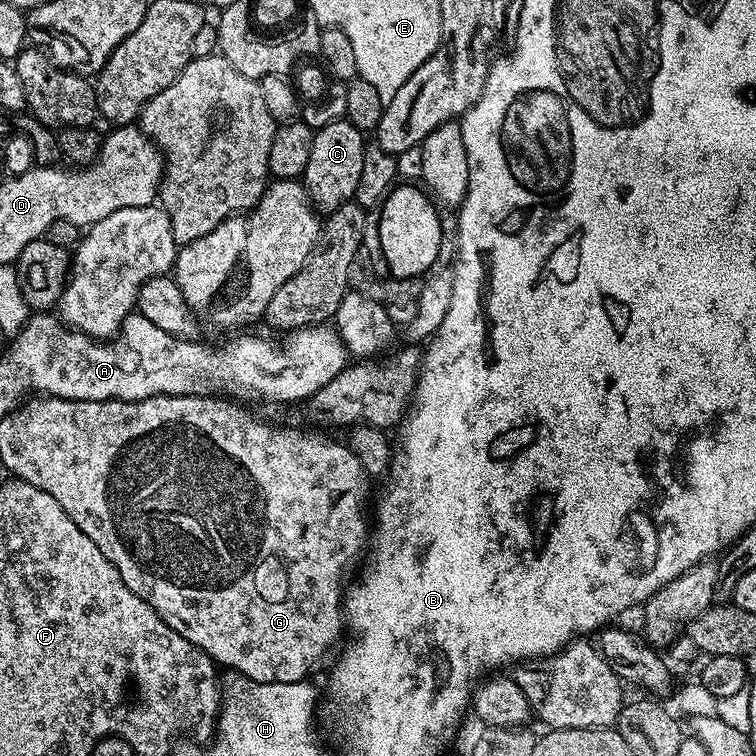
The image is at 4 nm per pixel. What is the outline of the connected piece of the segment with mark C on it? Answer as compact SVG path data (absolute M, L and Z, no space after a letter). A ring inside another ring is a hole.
M348 118L335 120L313 135L309 161L306 162L302 175L302 184L311 203L313 200L318 207L333 210L355 197L358 178L362 178L366 163L364 138L365 133L356 128Z

